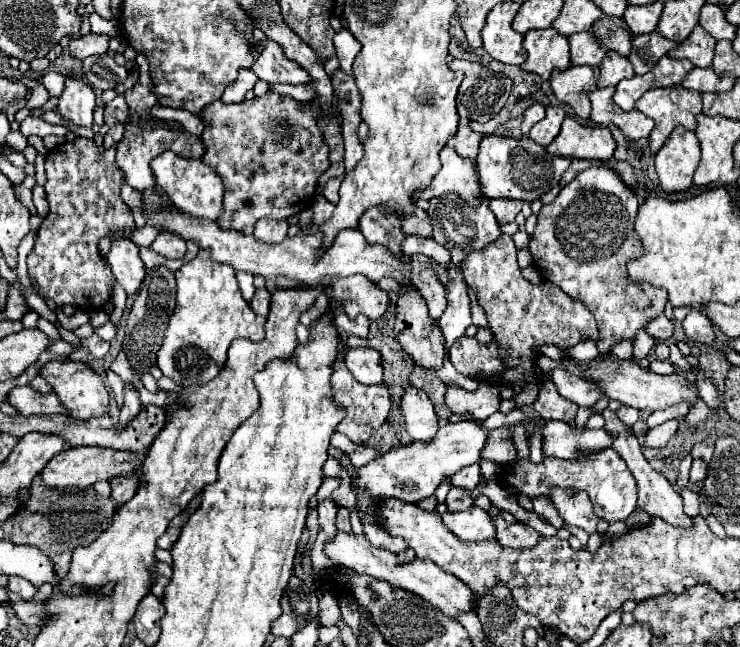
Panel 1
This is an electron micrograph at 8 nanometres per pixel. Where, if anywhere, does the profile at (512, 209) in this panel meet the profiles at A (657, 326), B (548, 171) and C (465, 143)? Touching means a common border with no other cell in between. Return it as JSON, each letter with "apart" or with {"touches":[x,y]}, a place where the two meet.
{"A":"apart","B":{"touches":[508,198]},"C":"apart"}

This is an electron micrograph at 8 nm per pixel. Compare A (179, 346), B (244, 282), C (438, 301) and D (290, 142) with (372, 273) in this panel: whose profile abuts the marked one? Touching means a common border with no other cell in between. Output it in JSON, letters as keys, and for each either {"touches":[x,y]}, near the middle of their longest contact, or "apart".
{"A":{"touches":[217,261]},"B":{"touches":[246,272]},"C":{"touches":[410,269]},"D":{"touches":[231,229]}}

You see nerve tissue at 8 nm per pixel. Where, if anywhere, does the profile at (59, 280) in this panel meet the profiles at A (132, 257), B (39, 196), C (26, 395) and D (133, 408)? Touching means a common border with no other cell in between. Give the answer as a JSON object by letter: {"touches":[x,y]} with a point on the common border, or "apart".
{"A":{"touches":[111,269]},"B":{"touches":[47,202]},"C":"apart","D":"apart"}

